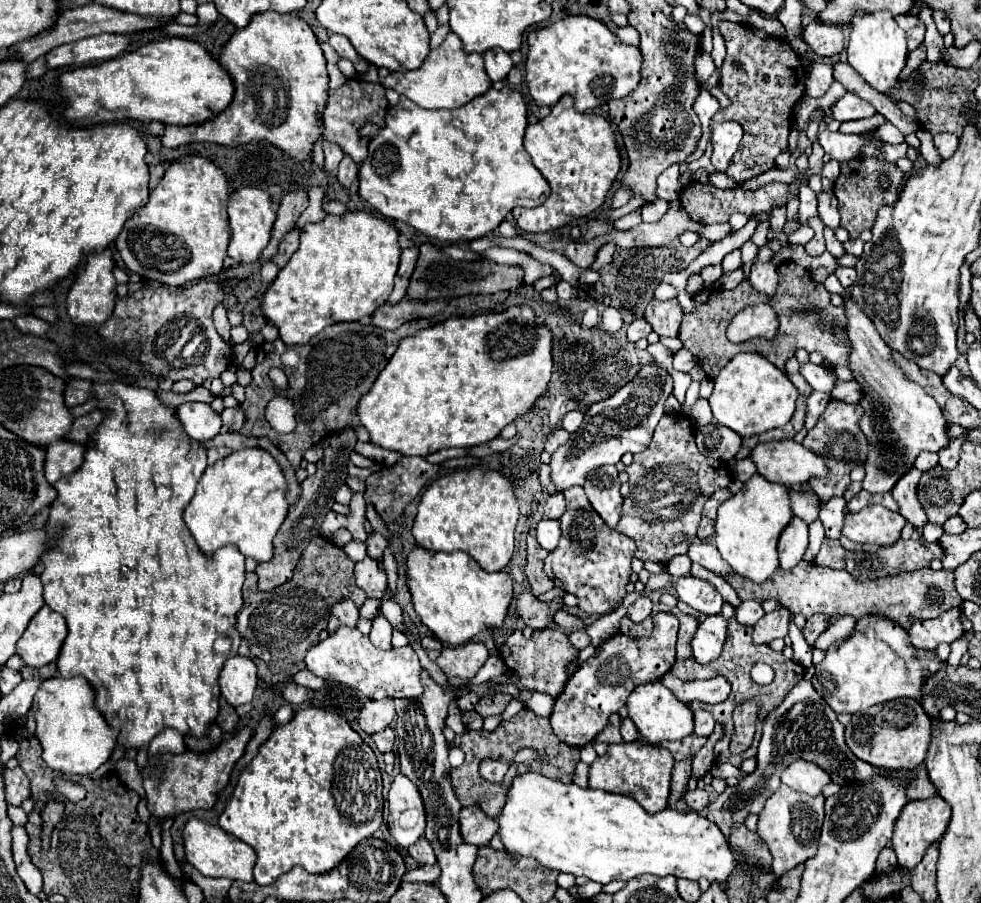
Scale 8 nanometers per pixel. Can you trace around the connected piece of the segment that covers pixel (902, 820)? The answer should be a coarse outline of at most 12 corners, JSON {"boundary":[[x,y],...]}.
{"boundary":[[939,795],[909,801],[891,847],[913,869],[943,837],[951,807]]}

